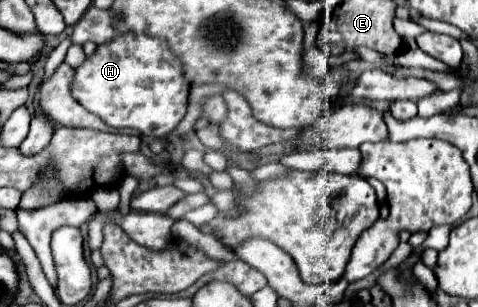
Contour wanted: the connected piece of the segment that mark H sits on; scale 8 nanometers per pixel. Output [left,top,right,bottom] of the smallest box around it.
[72,34,188,138]

